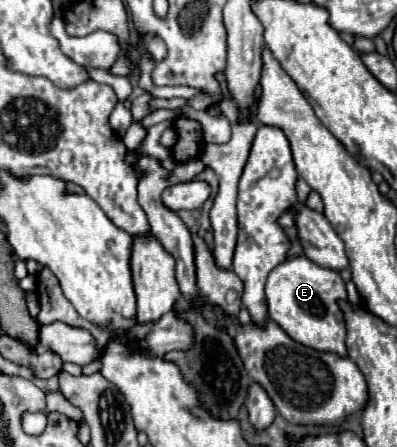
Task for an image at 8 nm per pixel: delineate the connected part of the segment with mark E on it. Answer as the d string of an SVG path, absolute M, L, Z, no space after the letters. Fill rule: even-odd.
M300 256L276 266L266 282L268 316L302 346L348 356L346 352L346 322L338 306L340 296L346 296L346 284L336 270L320 268L310 258Z

